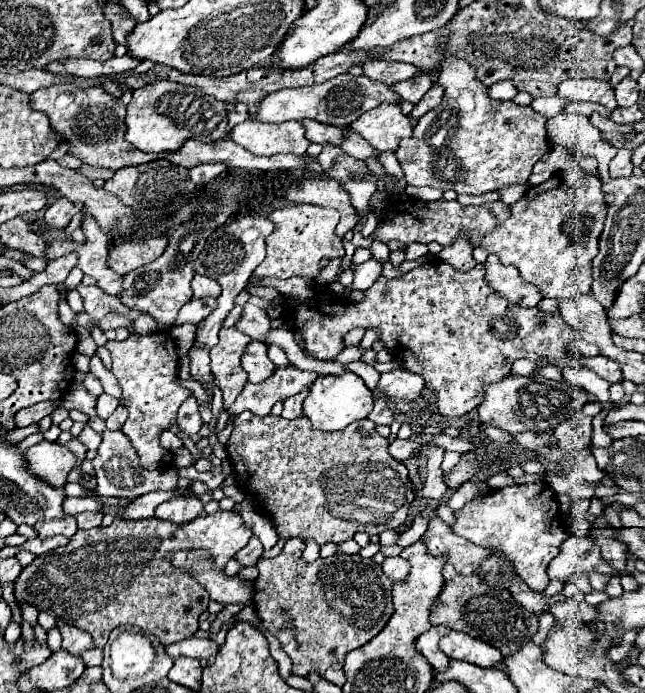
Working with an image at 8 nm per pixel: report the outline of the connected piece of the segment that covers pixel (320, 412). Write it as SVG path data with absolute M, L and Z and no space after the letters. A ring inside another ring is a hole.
M344 372L340 376L318 376L318 380L310 386L310 394L304 400L304 416L324 432L344 430L348 424L366 418L372 412L374 396L366 388L364 380L354 372Z

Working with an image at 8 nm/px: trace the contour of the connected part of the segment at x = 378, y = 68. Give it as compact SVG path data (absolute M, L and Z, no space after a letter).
M376 60L376 62L368 62L368 66L364 66L364 76L372 78L376 82L384 82L388 86L394 86L400 80L410 80L410 78L420 76L420 70L412 64Z

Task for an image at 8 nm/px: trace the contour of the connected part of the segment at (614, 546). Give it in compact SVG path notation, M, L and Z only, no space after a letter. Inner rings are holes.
M596 528L596 530L590 530L590 534L596 536L596 542L602 548L604 560L620 572L626 570L626 552L628 552L628 548L612 538L614 530L612 528Z

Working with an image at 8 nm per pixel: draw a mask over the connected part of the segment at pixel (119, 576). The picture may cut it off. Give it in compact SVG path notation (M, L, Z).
M216 512L212 516L198 516L186 524L164 522L156 518L124 520L116 518L110 526L98 526L90 530L76 530L68 546L50 550L36 556L32 564L24 566L14 582L14 604L34 604L38 612L54 612L54 616L70 626L86 630L98 648L104 648L108 634L122 624L132 624L148 634L154 634L164 646L194 636L198 630L198 616L208 610L208 590L200 586L188 570L176 568L172 556L180 550L208 550L216 568L224 568L226 562L252 538L252 530L242 522L238 512Z

